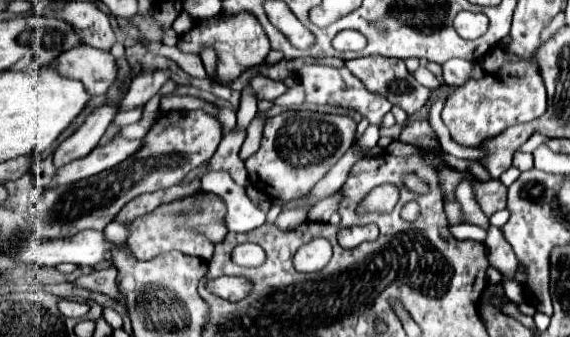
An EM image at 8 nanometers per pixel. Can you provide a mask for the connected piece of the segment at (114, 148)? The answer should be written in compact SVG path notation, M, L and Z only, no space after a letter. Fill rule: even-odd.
M114 137L106 145L102 147L98 145L86 157L78 161L70 161L70 165L64 165L62 169L56 169L52 181L54 185L68 185L68 183L98 175L100 171L112 169L114 165L122 163L126 157L130 157L140 147L142 147L142 141L128 141L128 139Z

